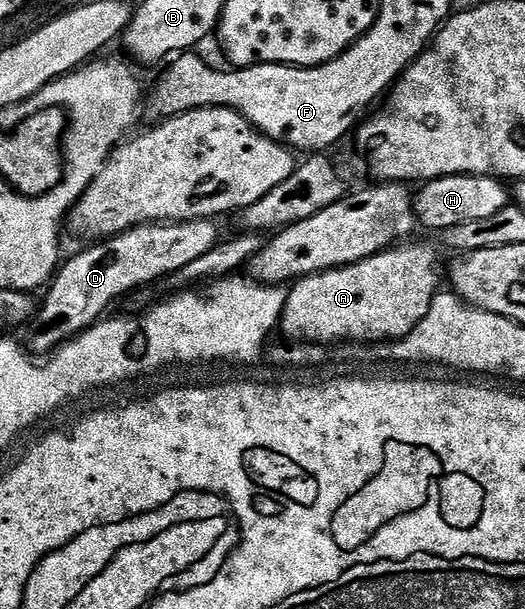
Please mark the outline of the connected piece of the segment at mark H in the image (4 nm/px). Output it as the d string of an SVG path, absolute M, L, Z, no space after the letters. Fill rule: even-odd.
M451 175L430 179L414 195L417 224L436 233L443 233L454 225L466 225L466 221L482 221L509 203L509 188L490 175Z

